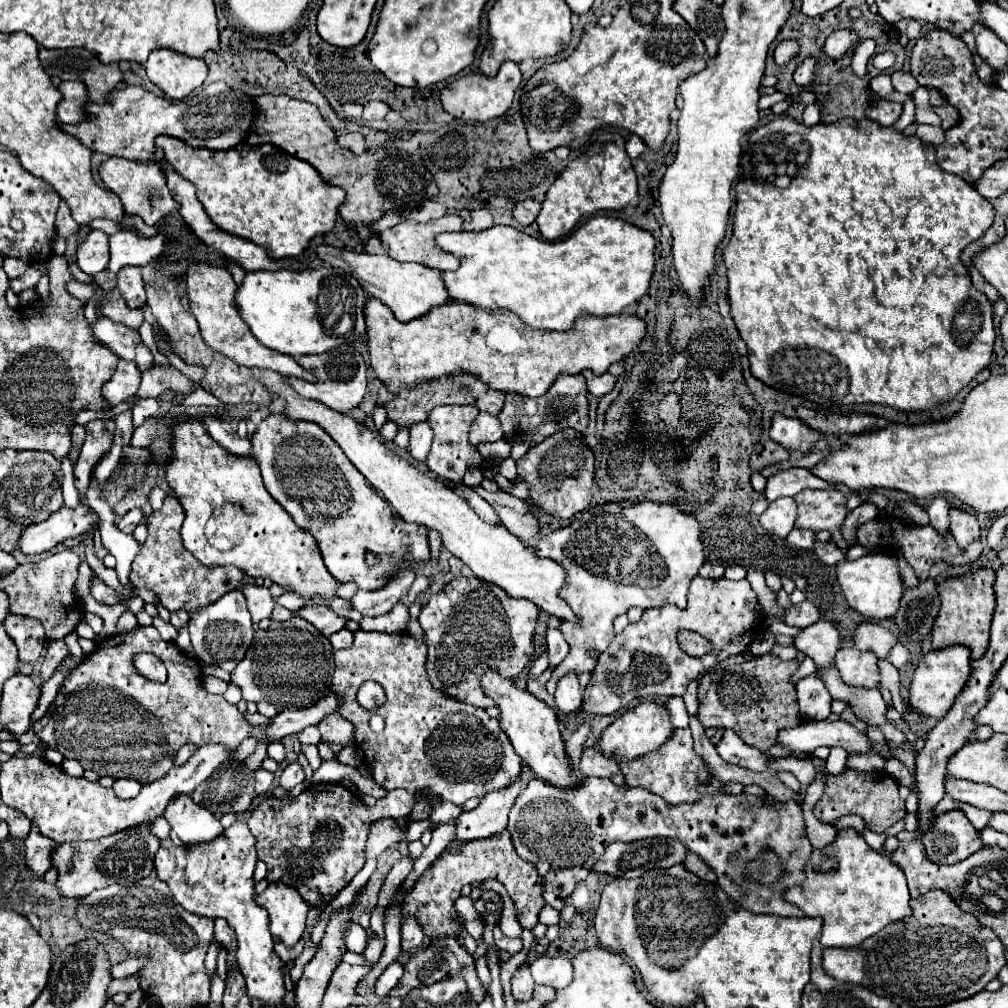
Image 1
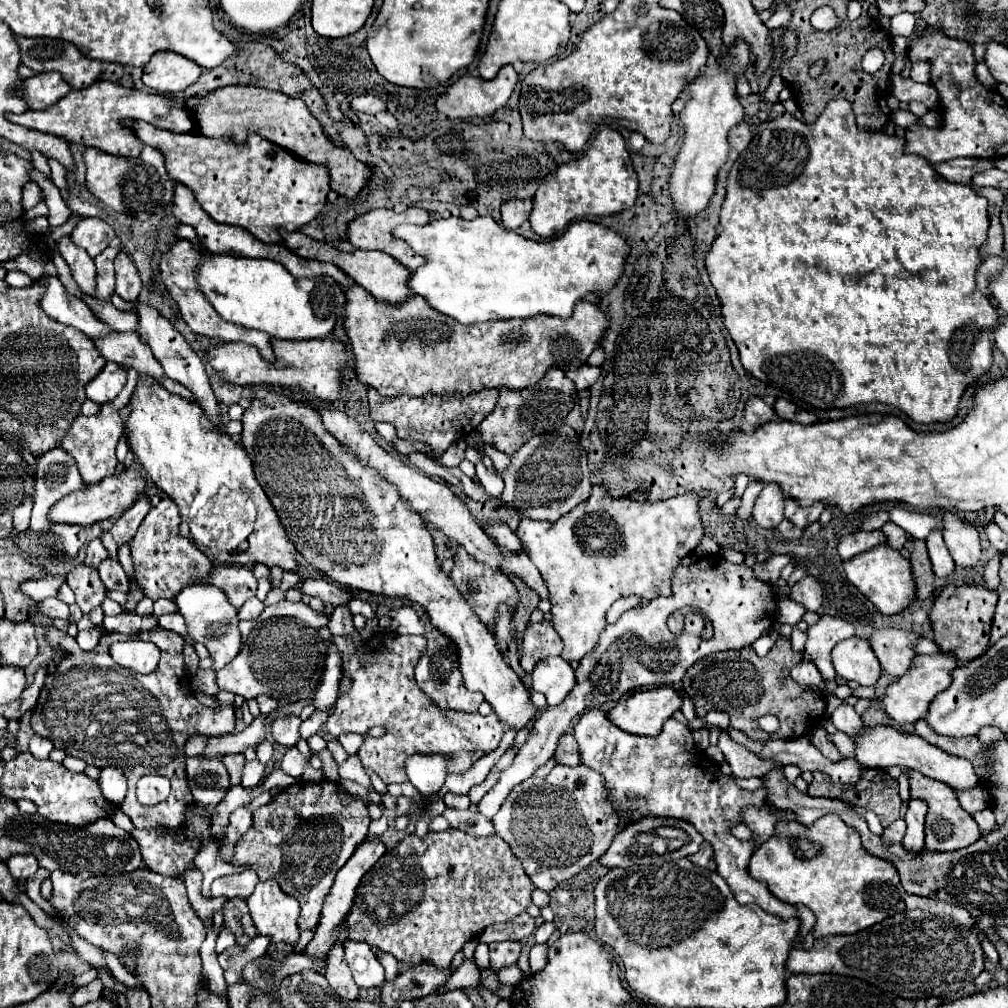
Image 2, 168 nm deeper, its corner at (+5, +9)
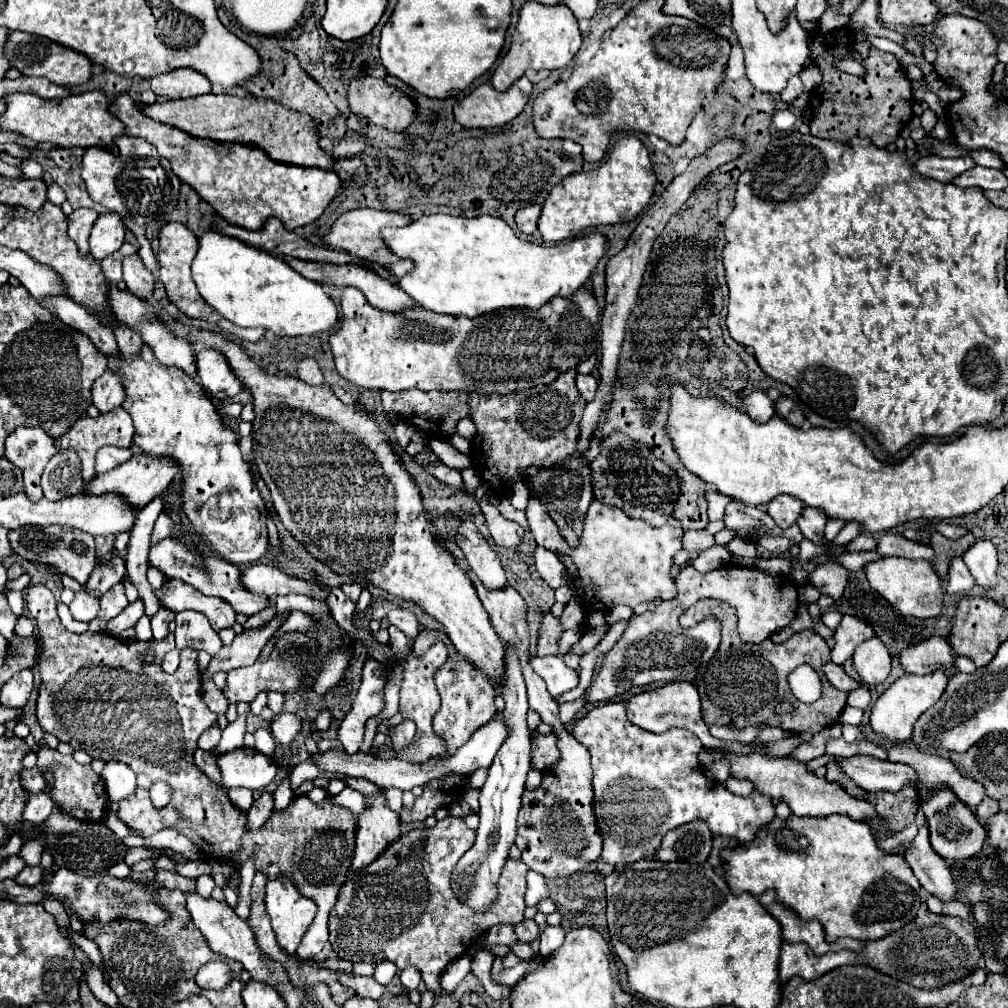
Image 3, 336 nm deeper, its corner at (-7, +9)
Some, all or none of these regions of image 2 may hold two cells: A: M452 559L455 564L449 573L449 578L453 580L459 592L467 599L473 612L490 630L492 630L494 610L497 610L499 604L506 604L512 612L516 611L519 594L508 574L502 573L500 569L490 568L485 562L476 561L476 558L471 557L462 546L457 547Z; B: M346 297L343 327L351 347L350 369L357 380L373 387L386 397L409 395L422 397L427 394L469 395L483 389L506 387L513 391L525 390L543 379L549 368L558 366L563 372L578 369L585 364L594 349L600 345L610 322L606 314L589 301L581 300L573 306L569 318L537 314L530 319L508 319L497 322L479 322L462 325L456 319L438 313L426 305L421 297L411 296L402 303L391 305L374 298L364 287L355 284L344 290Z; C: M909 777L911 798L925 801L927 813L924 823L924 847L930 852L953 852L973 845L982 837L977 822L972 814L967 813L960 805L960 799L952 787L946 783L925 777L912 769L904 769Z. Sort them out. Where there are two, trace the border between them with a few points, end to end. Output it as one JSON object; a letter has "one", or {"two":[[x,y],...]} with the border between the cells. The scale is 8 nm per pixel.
{"A":"one","B":"one","C":"one"}

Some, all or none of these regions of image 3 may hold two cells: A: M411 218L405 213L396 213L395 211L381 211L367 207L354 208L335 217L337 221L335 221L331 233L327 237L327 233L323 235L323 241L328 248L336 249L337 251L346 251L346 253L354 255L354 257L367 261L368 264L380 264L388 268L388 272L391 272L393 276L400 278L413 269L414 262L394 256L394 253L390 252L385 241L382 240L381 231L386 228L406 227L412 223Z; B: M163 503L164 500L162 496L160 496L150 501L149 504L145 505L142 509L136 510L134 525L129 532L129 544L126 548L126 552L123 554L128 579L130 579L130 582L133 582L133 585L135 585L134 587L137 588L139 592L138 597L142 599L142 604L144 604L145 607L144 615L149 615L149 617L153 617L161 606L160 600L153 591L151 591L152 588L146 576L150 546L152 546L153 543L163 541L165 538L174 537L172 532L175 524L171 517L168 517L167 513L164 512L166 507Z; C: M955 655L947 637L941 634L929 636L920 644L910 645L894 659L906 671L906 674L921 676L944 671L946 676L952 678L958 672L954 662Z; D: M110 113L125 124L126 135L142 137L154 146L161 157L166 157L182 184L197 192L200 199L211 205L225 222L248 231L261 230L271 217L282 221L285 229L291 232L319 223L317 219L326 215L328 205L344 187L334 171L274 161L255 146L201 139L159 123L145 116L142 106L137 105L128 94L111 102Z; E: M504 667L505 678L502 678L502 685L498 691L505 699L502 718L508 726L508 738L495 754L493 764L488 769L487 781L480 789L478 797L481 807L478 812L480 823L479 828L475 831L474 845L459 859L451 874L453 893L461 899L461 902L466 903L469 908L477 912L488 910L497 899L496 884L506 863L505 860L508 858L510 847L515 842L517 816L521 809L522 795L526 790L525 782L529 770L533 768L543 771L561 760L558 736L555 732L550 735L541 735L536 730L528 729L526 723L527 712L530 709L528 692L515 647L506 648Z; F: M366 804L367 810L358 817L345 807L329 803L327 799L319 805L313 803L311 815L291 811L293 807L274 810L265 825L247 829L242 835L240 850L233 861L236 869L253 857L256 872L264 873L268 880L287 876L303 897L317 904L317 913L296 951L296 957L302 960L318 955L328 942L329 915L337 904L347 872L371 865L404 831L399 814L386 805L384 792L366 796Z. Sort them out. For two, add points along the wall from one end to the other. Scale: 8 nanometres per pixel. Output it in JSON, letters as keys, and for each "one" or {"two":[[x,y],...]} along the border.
{"A":"one","B":{"two":[[163,512],[154,521],[149,540],[152,543]]},"C":"one","D":"one","E":{"two":[[531,731],[529,737],[533,743],[530,750],[530,765],[532,767]]},"F":{"two":[[358,817],[355,845],[349,868],[351,870]]}}

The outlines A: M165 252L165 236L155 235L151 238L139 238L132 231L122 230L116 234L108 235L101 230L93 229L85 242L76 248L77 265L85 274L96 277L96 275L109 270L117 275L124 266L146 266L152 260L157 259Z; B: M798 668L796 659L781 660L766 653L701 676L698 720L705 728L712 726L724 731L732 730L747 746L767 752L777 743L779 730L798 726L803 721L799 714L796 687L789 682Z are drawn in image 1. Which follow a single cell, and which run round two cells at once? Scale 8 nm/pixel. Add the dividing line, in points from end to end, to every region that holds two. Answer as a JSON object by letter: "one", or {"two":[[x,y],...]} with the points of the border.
{"A":{"two":[[109,237],[108,253],[107,268]]},"B":"one"}

